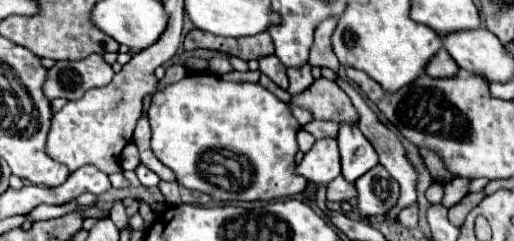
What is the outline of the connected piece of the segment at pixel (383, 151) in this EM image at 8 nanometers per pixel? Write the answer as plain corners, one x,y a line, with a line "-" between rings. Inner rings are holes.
336,80
338,82
338,86
350,96
350,100
352,100
352,104
354,104
354,108
356,108
356,112
358,112
358,128
362,130
362,134
370,140
370,144
374,146
374,150
378,152
378,156
380,156
380,164
382,166
386,166
386,170
390,172
390,176
392,178
396,178
398,180
398,184
400,184
400,198
398,198
398,206
394,206
394,210
388,210
388,214
384,214
386,216
386,222
394,222
396,220
396,216
398,216
398,212
402,210
402,208
406,208
406,206
410,206
410,204
414,204
416,202
416,172
414,172
414,168
412,168
412,164
406,160
406,152
404,152
404,148
402,148
402,144
400,144
400,140
398,140
398,136
392,132
392,130
388,130
378,118
376,118
376,114
366,106
366,102
360,98
360,94
348,84
348,82
344,82
344,80

